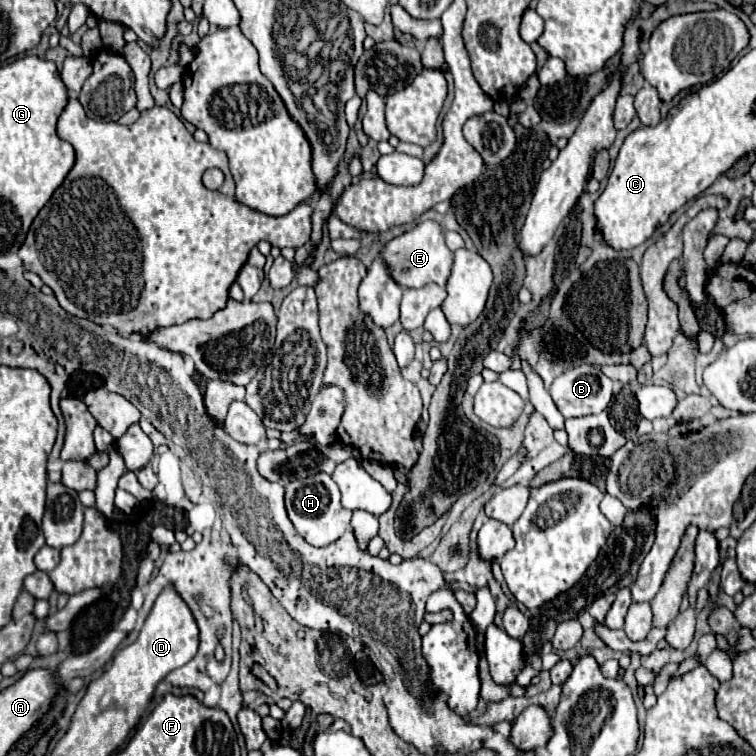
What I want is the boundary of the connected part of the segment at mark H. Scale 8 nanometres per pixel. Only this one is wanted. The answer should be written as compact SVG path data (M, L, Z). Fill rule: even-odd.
M317 473L299 481L291 481L285 487L285 507L295 531L313 547L325 547L337 541L351 523L351 511L339 501L339 487L327 473Z

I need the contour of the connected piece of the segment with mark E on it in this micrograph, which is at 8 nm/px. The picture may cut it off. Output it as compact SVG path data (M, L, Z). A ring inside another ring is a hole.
M433 219L421 221L411 231L405 231L403 235L385 243L381 249L381 257L387 269L391 269L391 279L399 283L403 289L419 289L427 283L445 285L451 273L451 265L453 265L453 253L445 245L443 229Z

